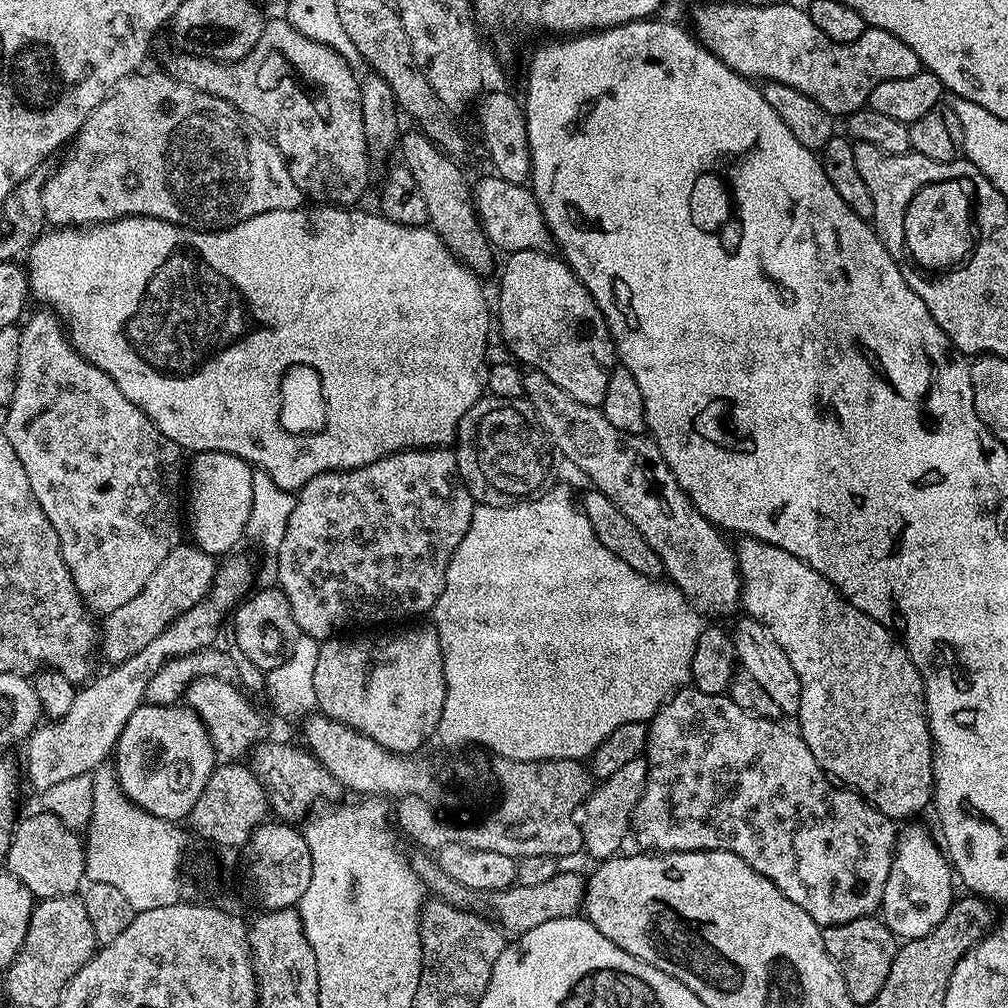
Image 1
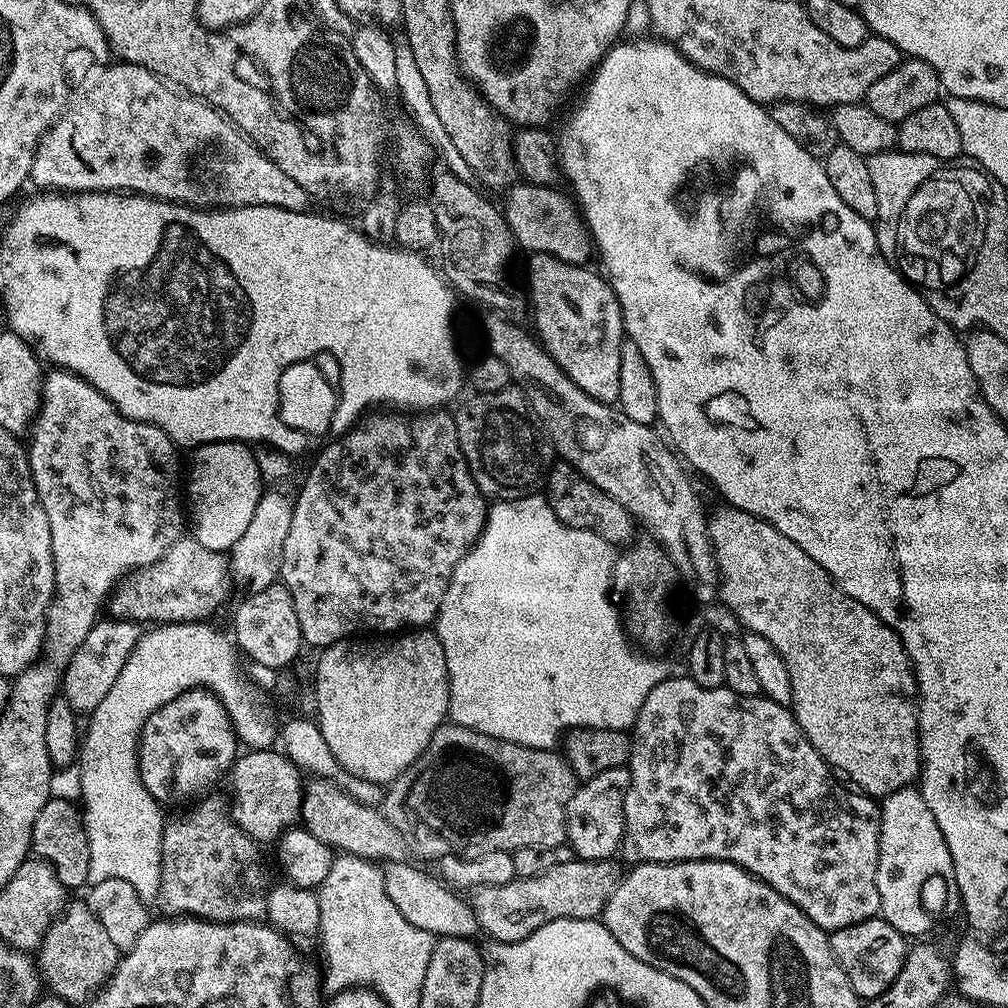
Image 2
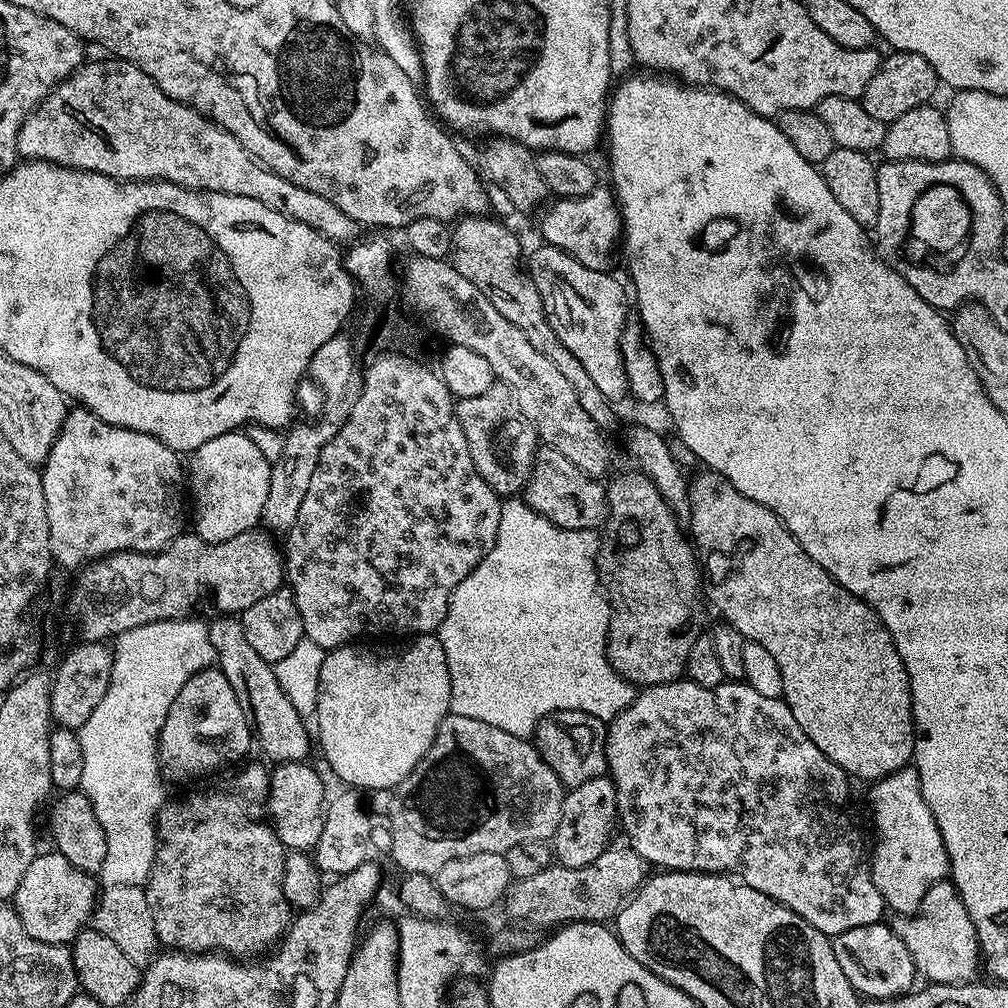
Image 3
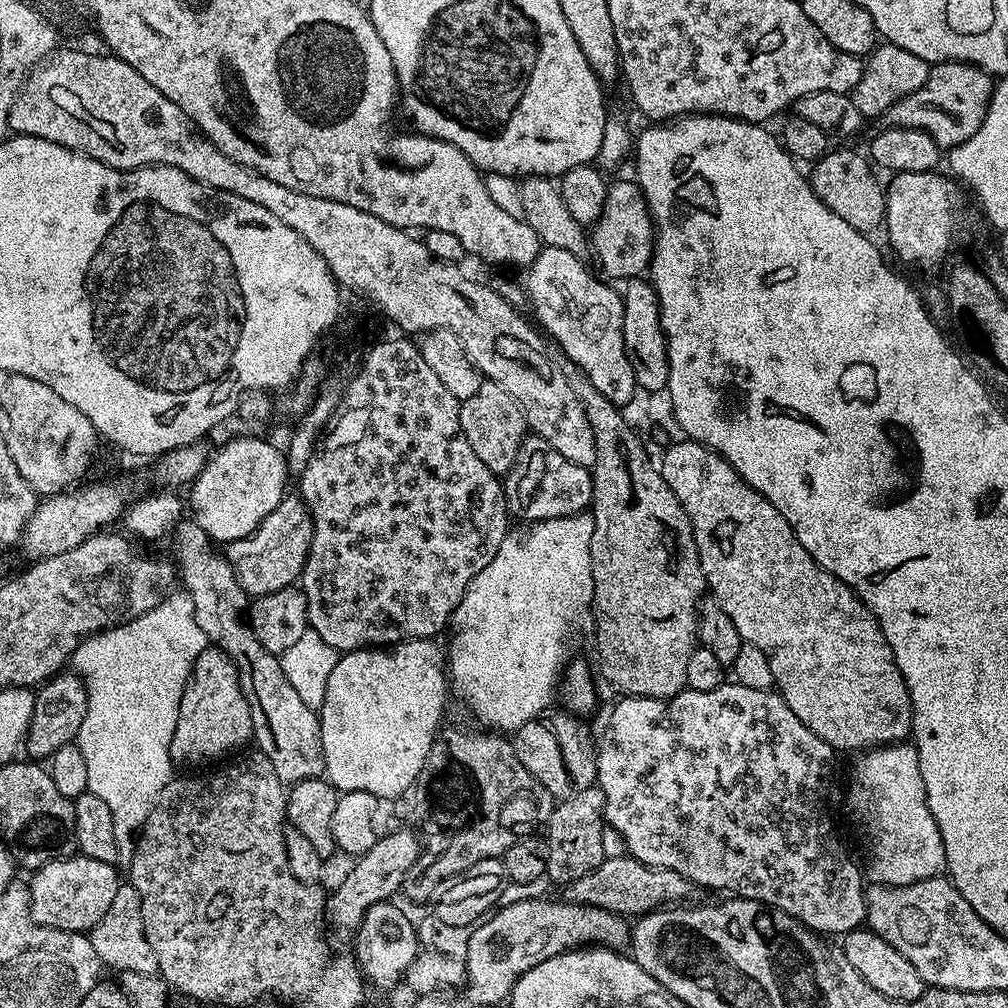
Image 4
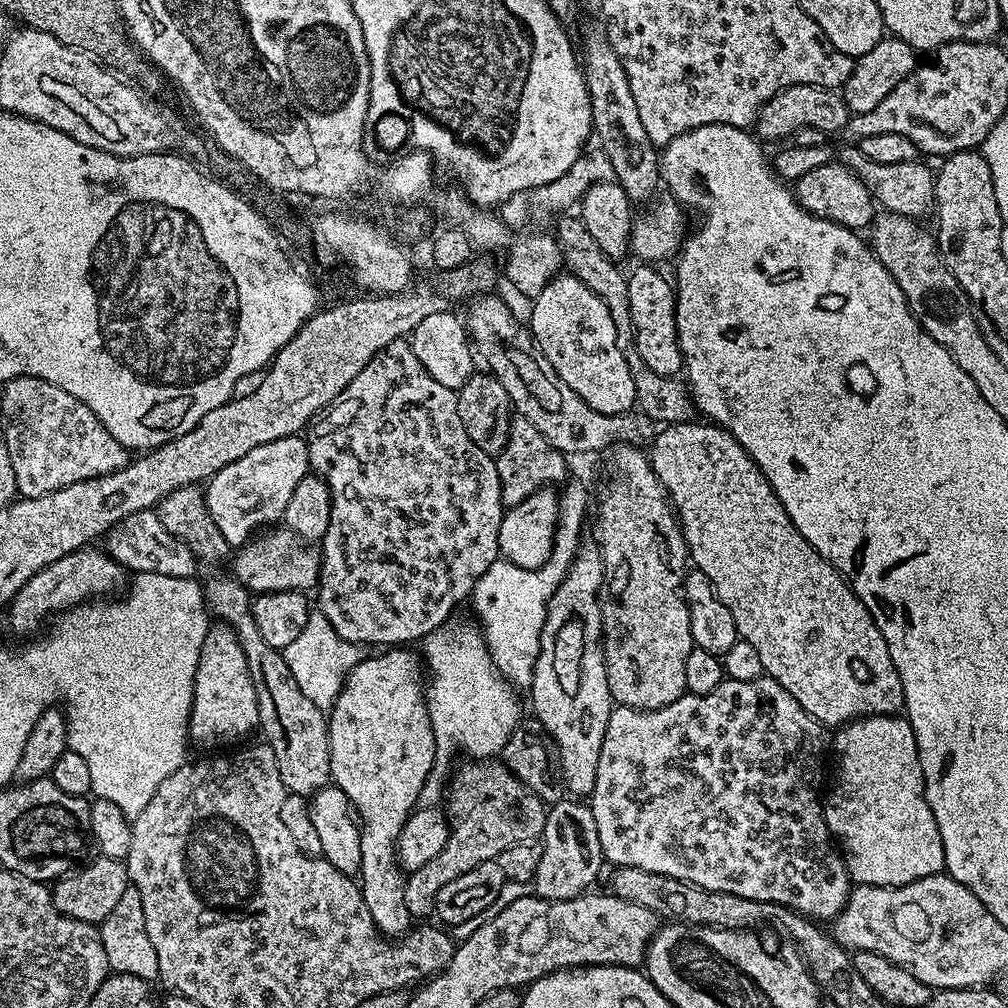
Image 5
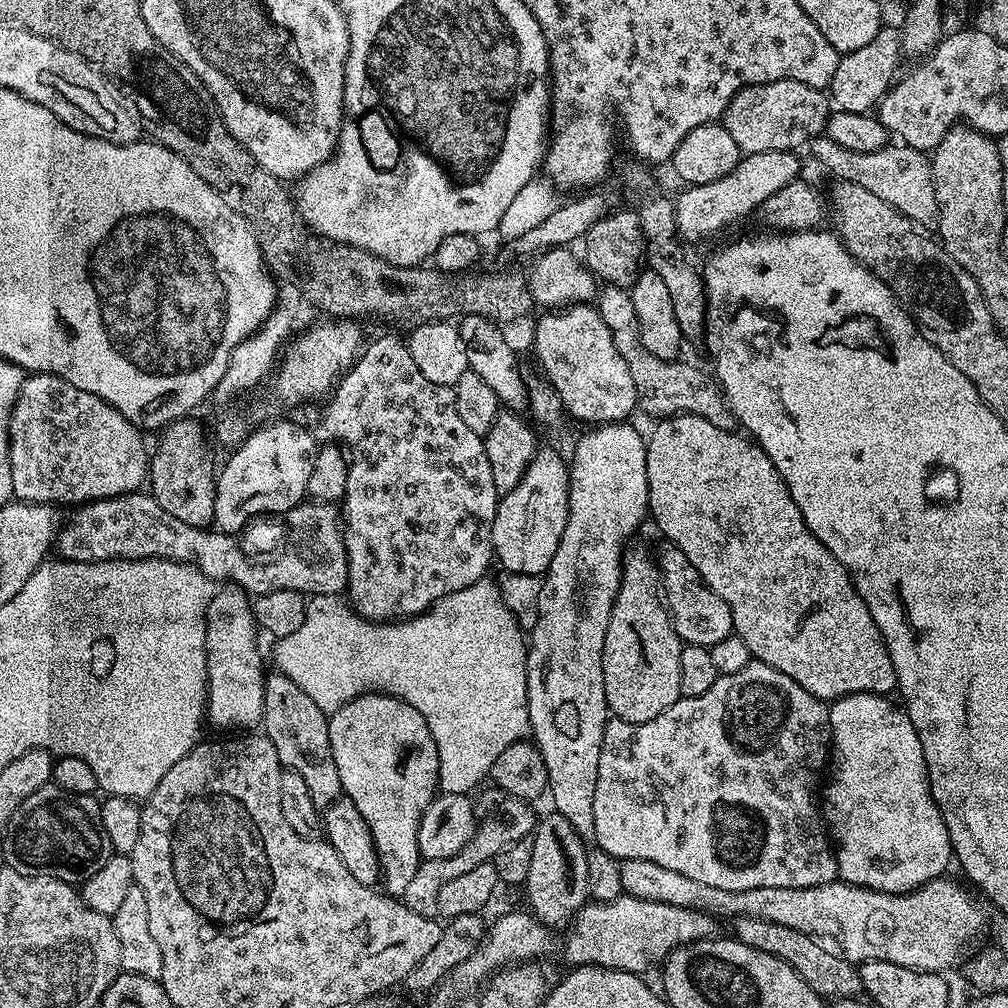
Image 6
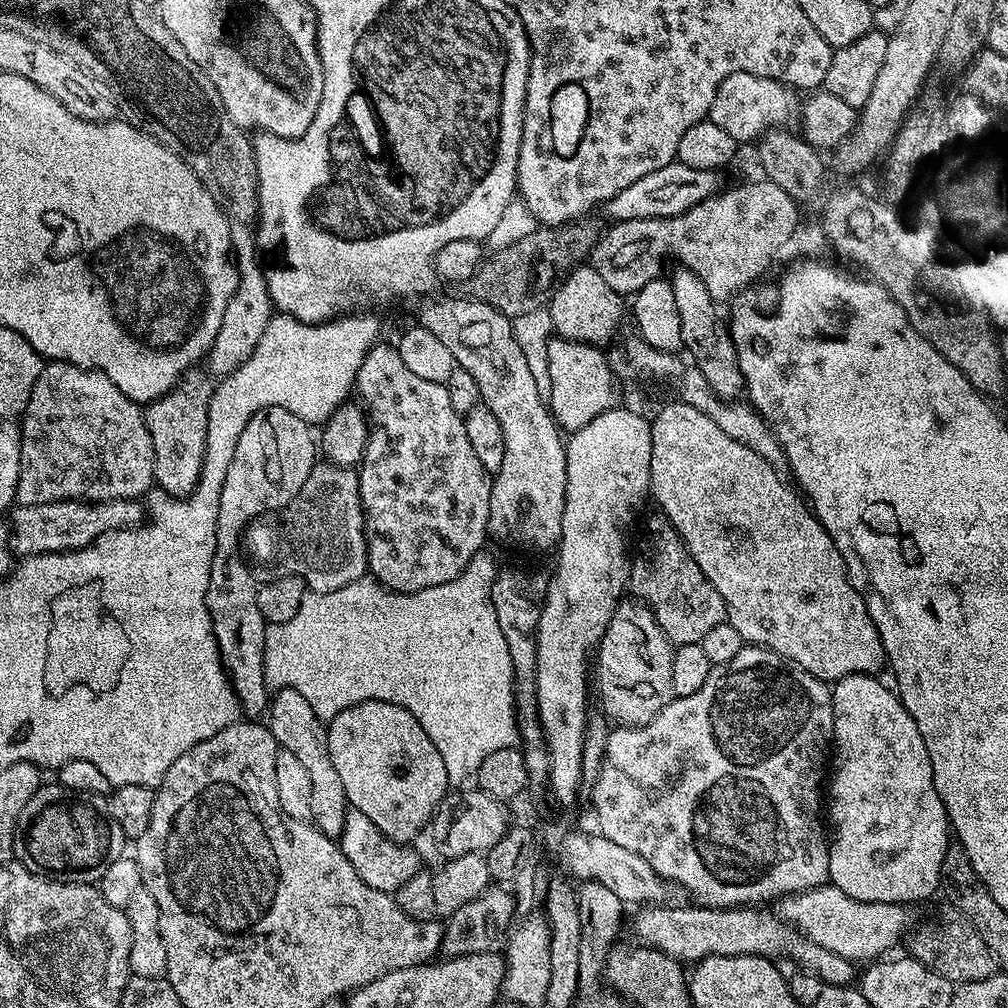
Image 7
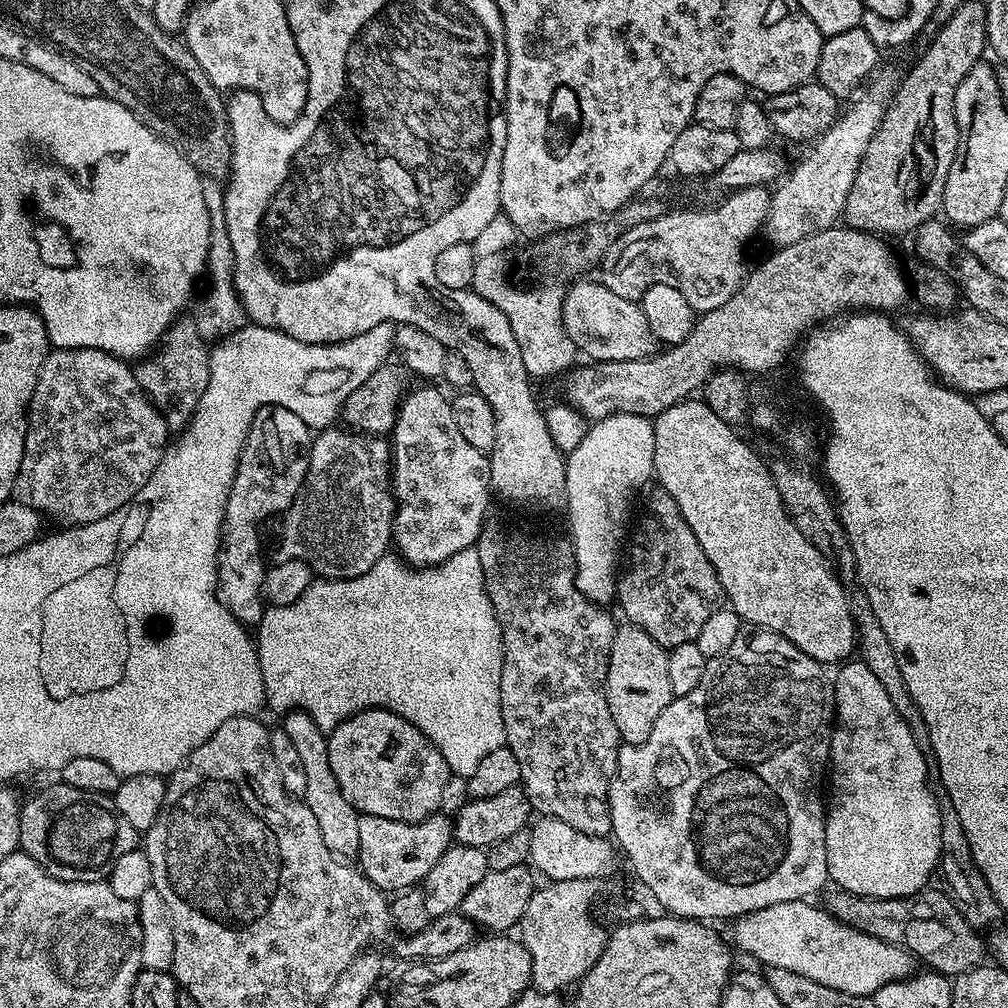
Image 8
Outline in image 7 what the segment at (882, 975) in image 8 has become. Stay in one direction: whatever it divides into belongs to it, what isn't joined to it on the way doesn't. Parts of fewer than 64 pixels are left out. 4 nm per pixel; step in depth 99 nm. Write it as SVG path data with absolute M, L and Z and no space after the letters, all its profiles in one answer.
M644 906L639 909L640 912L636 916L636 936L641 945L645 948L659 948L660 951L667 954L667 956L673 956L675 960L681 962L699 962L704 959L705 956L767 956L769 958L777 958L776 956L789 956L796 964L801 964L803 971L805 973L811 974L819 978L820 980L825 980L831 984L847 984L851 985L853 981L857 979L858 968L853 961L842 958L838 954L830 954L830 950L824 949L822 946L818 946L818 942L813 940L808 940L807 937L801 936L799 932L790 924L784 923L779 916L776 915L775 911L768 910L768 912L760 912L764 910L759 910L754 906L741 906L739 908L705 908L703 906L695 906L696 908L684 908L685 906Z

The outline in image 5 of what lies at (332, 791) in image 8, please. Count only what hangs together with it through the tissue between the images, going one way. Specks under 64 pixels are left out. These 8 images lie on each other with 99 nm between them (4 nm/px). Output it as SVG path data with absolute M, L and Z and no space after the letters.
M231 575L212 576L203 581L204 603L217 621L235 628L238 642L246 654L250 678L258 698L260 711L259 731L264 732L263 739L274 750L278 762L278 774L285 789L293 796L310 798L318 790L329 787L332 771L330 770L330 738L328 737L328 718L325 709L314 706L286 666L283 651L268 645L258 634L258 626L252 617L252 601L247 588Z

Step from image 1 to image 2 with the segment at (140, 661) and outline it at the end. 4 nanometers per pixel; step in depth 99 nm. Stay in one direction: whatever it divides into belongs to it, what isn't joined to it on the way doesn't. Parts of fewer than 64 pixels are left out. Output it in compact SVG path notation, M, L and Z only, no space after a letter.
M268 490L260 497L258 510L247 524L242 538L234 542L230 550L230 576L248 592L266 590L266 586L277 583L282 566L282 550L286 546L286 534L290 534L293 501L287 500L280 490Z

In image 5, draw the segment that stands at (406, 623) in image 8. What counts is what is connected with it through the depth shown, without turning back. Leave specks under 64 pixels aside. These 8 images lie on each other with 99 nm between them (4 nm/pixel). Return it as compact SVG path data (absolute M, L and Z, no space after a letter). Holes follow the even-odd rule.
M309 611L308 621L302 629L302 634L290 642L290 646L282 649L286 666L290 666L290 674L294 682L302 689L302 694L314 702L314 706L328 710L338 698L344 685L344 679L358 666L358 662L365 659L366 652L363 647L354 642L346 642L346 638L338 638L334 626L319 612ZM448 620L422 641L426 699L436 743L436 761L420 795L422 808L435 808L445 799L446 785L454 768L452 759L459 752L472 760L499 757L510 734L522 724L517 689L496 671L483 632L469 620Z

